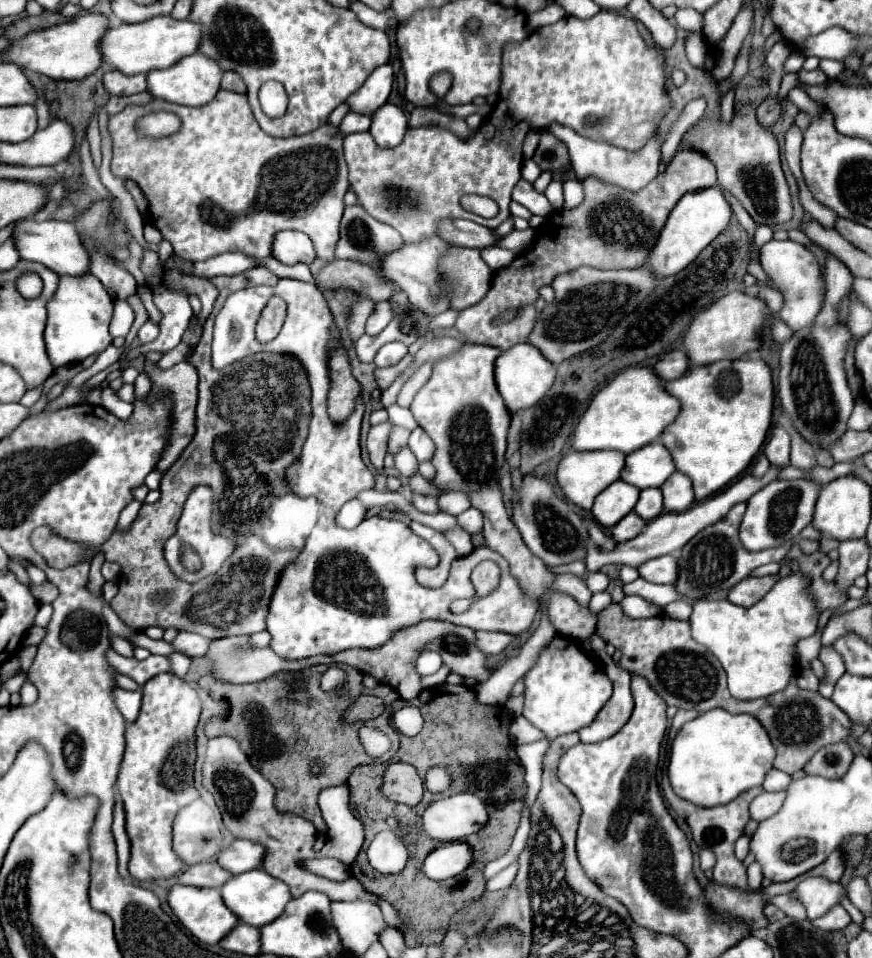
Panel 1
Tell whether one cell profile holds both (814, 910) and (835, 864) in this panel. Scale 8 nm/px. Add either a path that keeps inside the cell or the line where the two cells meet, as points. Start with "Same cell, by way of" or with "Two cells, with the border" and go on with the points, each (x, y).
Two cells, with the border (808, 875), (825, 877), (830, 881), (840, 882)

